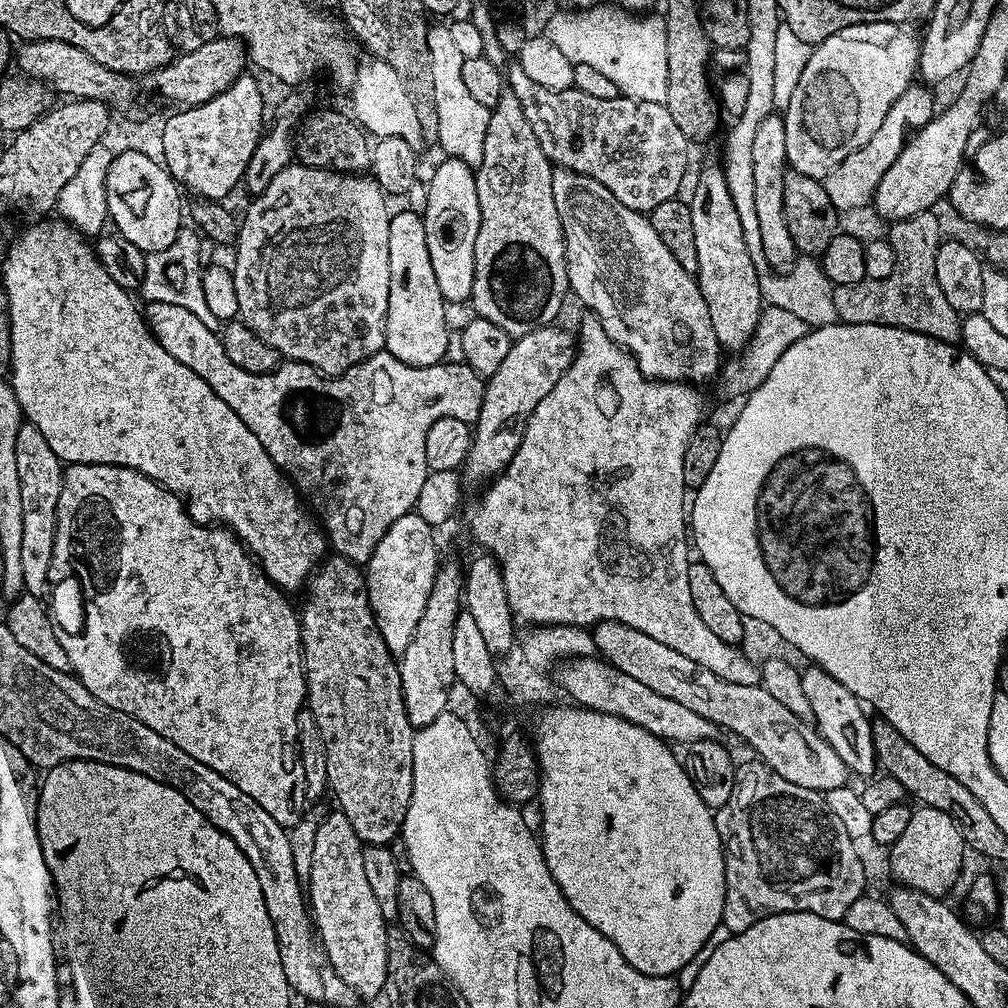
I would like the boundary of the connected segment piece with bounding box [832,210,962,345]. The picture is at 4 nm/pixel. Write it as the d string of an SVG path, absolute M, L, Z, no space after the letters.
M935 211L919 212L905 220L895 221L888 232L888 240L892 243L892 252L896 255L896 265L889 276L881 280L866 278L862 282L838 284L832 289L836 319L842 324L885 324L902 330L914 330L918 334L926 334L938 342L959 345L961 313L950 306L942 286L938 286L938 250L942 243L940 236L940 220Z

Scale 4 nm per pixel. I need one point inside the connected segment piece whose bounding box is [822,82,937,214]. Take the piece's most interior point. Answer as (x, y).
(852, 184)

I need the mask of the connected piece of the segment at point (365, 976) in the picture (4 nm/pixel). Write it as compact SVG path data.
M333 810L316 826L314 862L306 881L310 911L318 939L328 954L328 963L356 992L357 997L380 996L386 986L388 965L388 929L382 910L374 898L362 866L365 845L360 843L354 826L344 813Z

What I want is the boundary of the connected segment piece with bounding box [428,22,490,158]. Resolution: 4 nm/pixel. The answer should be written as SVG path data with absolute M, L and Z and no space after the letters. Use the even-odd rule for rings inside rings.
M436 22L429 27L428 45L434 70L434 98L438 106L438 143L443 147L443 155L451 158L454 150L458 150L468 140L468 126L490 126L490 109L476 101L470 90L466 90L466 82L462 80L462 66L465 58L457 49L449 25Z

